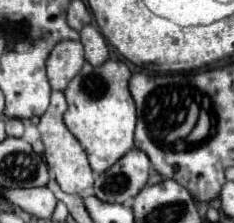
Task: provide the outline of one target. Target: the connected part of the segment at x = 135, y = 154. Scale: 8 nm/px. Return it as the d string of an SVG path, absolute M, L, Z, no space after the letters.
M130 149L108 171L96 175L94 193L108 203L126 203L136 197L150 175L150 159L140 149Z

